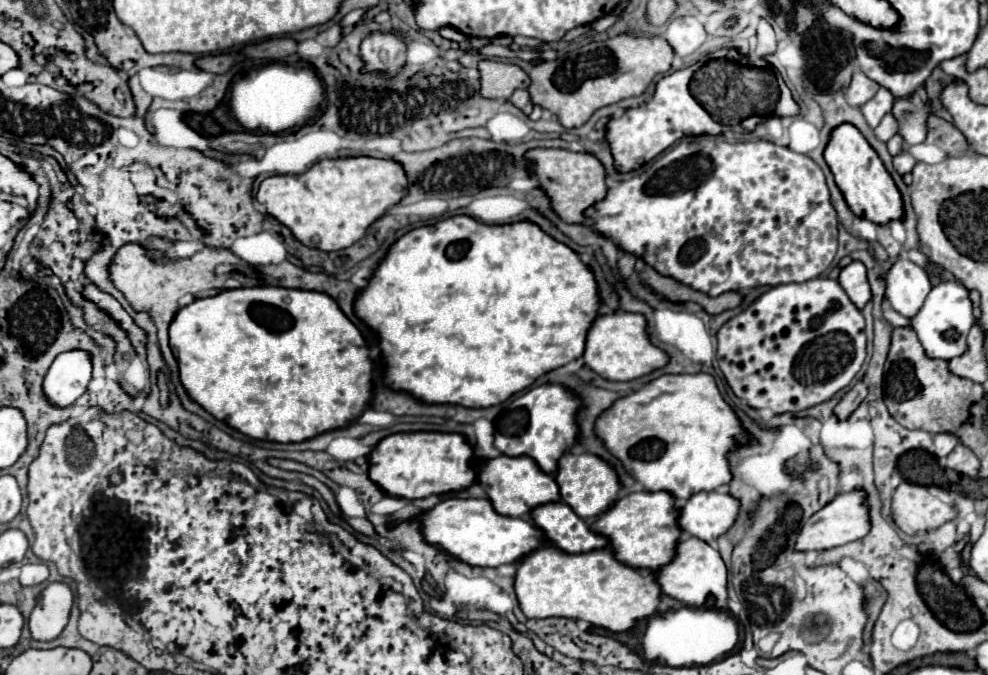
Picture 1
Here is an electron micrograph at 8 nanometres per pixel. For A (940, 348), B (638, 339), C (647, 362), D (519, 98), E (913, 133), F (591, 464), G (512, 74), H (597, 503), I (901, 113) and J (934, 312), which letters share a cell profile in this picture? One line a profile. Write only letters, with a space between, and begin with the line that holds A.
A J
B C
D
E I
F H
G

